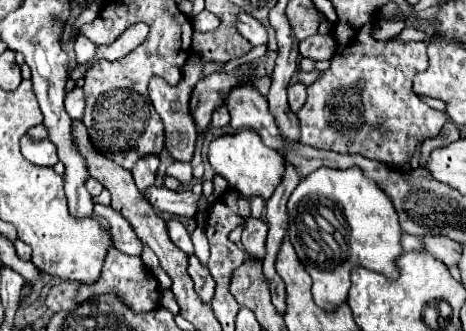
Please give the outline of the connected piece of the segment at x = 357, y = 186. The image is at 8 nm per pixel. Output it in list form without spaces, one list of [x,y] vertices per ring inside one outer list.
[[[321,167],[307,175],[287,203],[289,209],[289,237],[297,251],[297,257],[305,265],[307,273],[313,279],[313,299],[321,309],[333,311],[337,305],[341,305],[347,299],[347,291],[351,287],[349,273],[353,267],[367,267],[377,273],[385,273],[387,277],[397,277],[395,259],[403,253],[399,245],[401,227],[397,221],[397,211],[393,209],[393,203],[373,181],[369,181],[361,169],[329,169]]]

